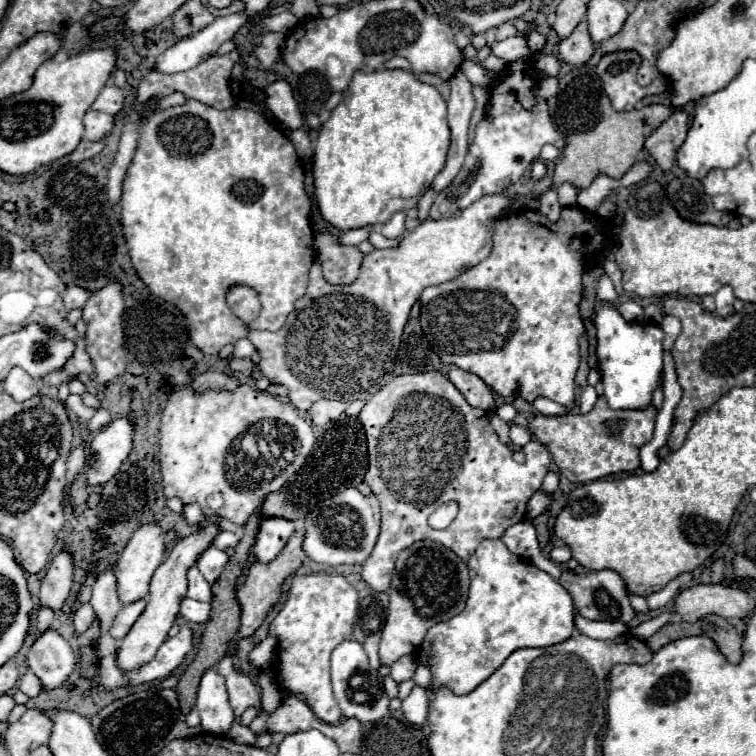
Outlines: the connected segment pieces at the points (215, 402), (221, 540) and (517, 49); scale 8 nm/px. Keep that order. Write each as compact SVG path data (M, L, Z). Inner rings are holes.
M242 384L234 392L206 392L194 396L190 388L182 388L168 398L160 424L160 472L166 498L180 498L184 504L196 502L206 516L222 516L234 524L246 520L270 492L280 490L290 476L298 472L310 454L316 438L312 426L300 412L284 400L268 392L260 392ZM208 500L218 500L220 506L210 506Z
M220 532L218 538L214 540L214 546L220 548L220 550L226 550L228 546L236 546L240 542L240 534L234 534L234 532Z
M512 36L512 38L506 38L498 44L494 44L492 54L498 56L498 58L504 58L506 62L512 62L512 60L518 60L518 58L528 58L530 48L526 46L526 40L522 36Z

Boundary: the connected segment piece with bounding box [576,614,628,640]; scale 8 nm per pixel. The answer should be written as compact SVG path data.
M576 614L576 628L596 640L606 640L606 638L616 638L622 636L624 632L628 632L628 626L622 622L592 622L582 618L580 614Z

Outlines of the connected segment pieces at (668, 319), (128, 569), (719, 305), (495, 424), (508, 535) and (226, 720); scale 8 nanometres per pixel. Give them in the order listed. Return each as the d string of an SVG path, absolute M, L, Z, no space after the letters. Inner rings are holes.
M666 315L660 326L665 334L663 347L665 350L671 350L680 335L681 323L676 317Z
M144 524L140 526L130 542L126 544L124 552L120 554L118 558L118 598L122 602L134 602L134 600L140 600L144 596L148 596L148 584L150 584L150 578L154 574L154 570L164 562L166 558L166 544L164 544L164 534L162 534L162 528L160 524Z
M722 286L714 294L714 300L716 300L716 314L718 316L730 316L734 312L734 308L732 308L732 304L734 304L734 290L730 286Z
M492 416L492 428L496 430L496 434L498 434L498 438L504 442L504 444L508 444L510 448L516 448L512 442L510 442L510 438L508 438L508 430L510 430L510 424L506 424L506 422L502 422L498 416Z
M522 520L520 524L514 524L512 528L508 528L508 532L504 532L502 536L502 542L518 556L524 556L524 558L530 558L540 570L548 572L554 580L560 578L560 568L552 562L552 560L546 560L542 556L542 550L538 548L538 538L536 538L536 530L532 526L530 520Z
M210 668L204 672L198 688L196 708L200 712L200 720L202 720L200 726L204 732L216 734L216 736L228 734L234 722L234 710L230 708L226 682L216 672L216 668Z

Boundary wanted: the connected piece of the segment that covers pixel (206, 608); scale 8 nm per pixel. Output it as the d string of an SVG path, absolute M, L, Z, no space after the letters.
M184 598L182 606L180 606L180 614L196 624L206 624L208 616L210 616L210 604L192 600L192 598Z

